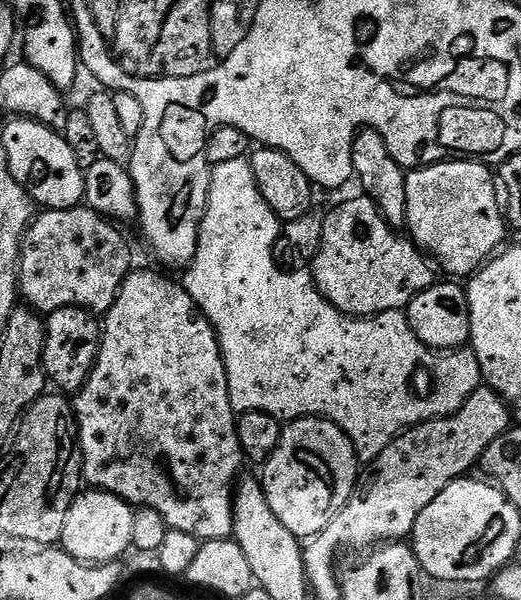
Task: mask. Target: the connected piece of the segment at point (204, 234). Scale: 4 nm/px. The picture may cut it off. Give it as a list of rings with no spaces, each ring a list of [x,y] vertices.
[[[248,158],[226,161],[224,165],[212,168],[205,216],[201,219],[201,228],[197,238],[197,252],[192,263],[184,272],[186,275],[185,279],[183,278],[183,286],[201,313],[209,318],[209,324],[213,327],[213,332],[217,334],[217,340],[225,358],[227,385],[234,411],[238,413],[258,411],[282,421],[314,417],[329,419],[332,423],[336,423],[337,428],[351,440],[354,449],[357,450],[358,460],[362,464],[371,465],[377,460],[379,453],[383,453],[383,449],[387,449],[387,445],[391,445],[391,441],[397,436],[402,435],[411,427],[418,427],[421,423],[432,419],[445,419],[448,415],[455,414],[467,401],[467,397],[471,397],[471,393],[475,393],[475,389],[482,386],[479,361],[473,355],[472,350],[432,351],[427,345],[423,345],[423,341],[419,341],[419,337],[415,337],[409,324],[409,318],[404,311],[388,311],[368,319],[354,319],[352,315],[345,315],[339,309],[335,309],[335,305],[331,305],[322,297],[317,283],[308,270],[297,271],[294,275],[289,271],[280,271],[276,261],[273,260],[273,246],[276,245],[277,239],[279,243],[282,235],[283,224],[271,209],[271,205],[267,205],[267,201],[263,201],[263,193],[259,193],[255,173],[251,173]]]

